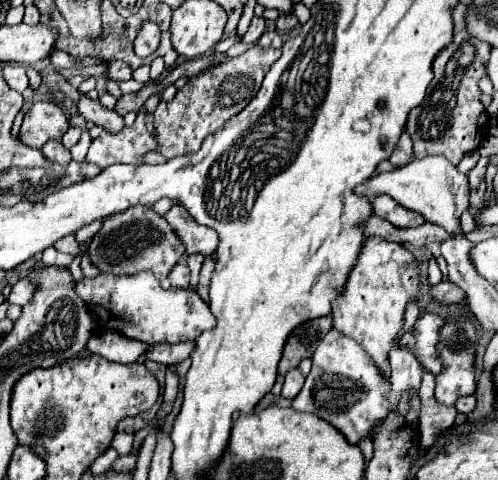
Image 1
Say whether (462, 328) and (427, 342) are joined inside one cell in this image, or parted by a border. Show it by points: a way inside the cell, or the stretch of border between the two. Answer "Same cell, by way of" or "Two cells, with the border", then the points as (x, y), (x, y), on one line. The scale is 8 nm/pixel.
Two cells, with the border (435, 378), (437, 378), (443, 372), (444, 369), (441, 356), (438, 352), (438, 340), (440, 337), (441, 329), (444, 327), (446, 320)

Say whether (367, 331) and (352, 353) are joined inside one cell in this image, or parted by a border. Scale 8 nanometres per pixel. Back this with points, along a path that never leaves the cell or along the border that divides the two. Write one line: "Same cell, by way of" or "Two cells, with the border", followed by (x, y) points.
Two cells, with the border (332, 328), (342, 331), (347, 337), (351, 337), (351, 339), (359, 342), (360, 346), (363, 346), (363, 349), (374, 359), (375, 365), (386, 375)

